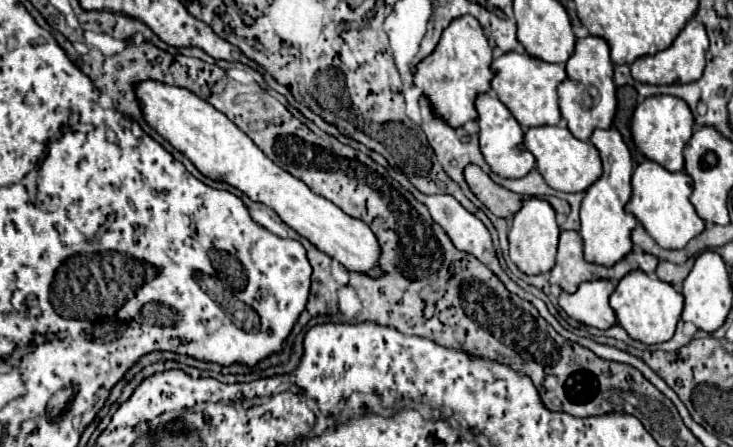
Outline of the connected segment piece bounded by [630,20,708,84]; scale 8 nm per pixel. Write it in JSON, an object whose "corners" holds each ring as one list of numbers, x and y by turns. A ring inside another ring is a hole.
{"corners":[[690,20,686,28,678,34,678,38,672,42,670,48,654,54,654,56,642,56,636,62,632,62,632,78,642,84,688,84,696,82,706,66,706,52,708,52,708,36,704,26,698,20]]}

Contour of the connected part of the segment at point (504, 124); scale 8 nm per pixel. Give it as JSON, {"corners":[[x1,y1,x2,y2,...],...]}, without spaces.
{"corners":[[478,94,476,98,476,110,478,110,478,124,480,124,480,150,488,162,488,166,492,168,492,172,496,172,502,178,522,178,526,176,536,160,530,152,518,152,518,144,522,144,524,138,524,130,522,126,516,122,516,118,512,116,512,112,496,98,490,94]]}

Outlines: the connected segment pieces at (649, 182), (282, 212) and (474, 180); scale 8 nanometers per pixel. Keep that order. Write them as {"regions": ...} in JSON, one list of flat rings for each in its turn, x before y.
{"regions":[[[644,160,632,174,632,198,626,204,626,212,632,212,662,248,680,250,704,230,704,220,696,214,690,194,692,180,686,172,668,172,660,164]],[[154,80,140,82,136,86,136,94,146,122,178,152,182,152,202,174,238,188,254,202,270,206,284,224,308,238,318,250,326,252,348,270,380,276,378,240,372,230,362,220,346,216,330,200,314,194,302,180,276,166,234,122,230,122,212,104,186,88,158,84]],[[470,164,464,170,466,182,470,186,470,190,474,192,474,196,498,218,510,220,524,202,522,194,516,194,512,190,506,190,502,186,498,186,486,172,482,172,478,166]]]}

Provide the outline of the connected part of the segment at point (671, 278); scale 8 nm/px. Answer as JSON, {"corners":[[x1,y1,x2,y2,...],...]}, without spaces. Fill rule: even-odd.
{"corners":[[660,262,658,268,656,268,656,276,662,282,668,282,672,286,680,286,686,278,686,266,678,266,678,264,672,264,672,262]]}

